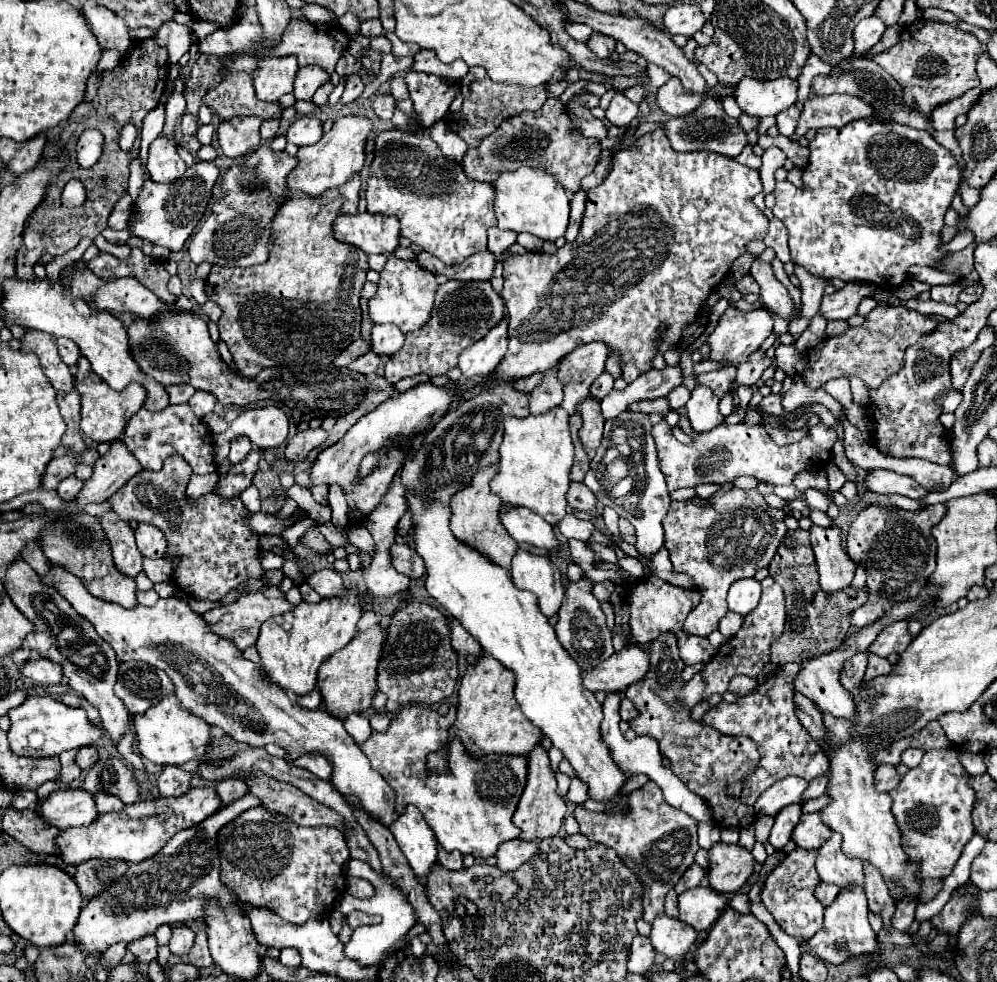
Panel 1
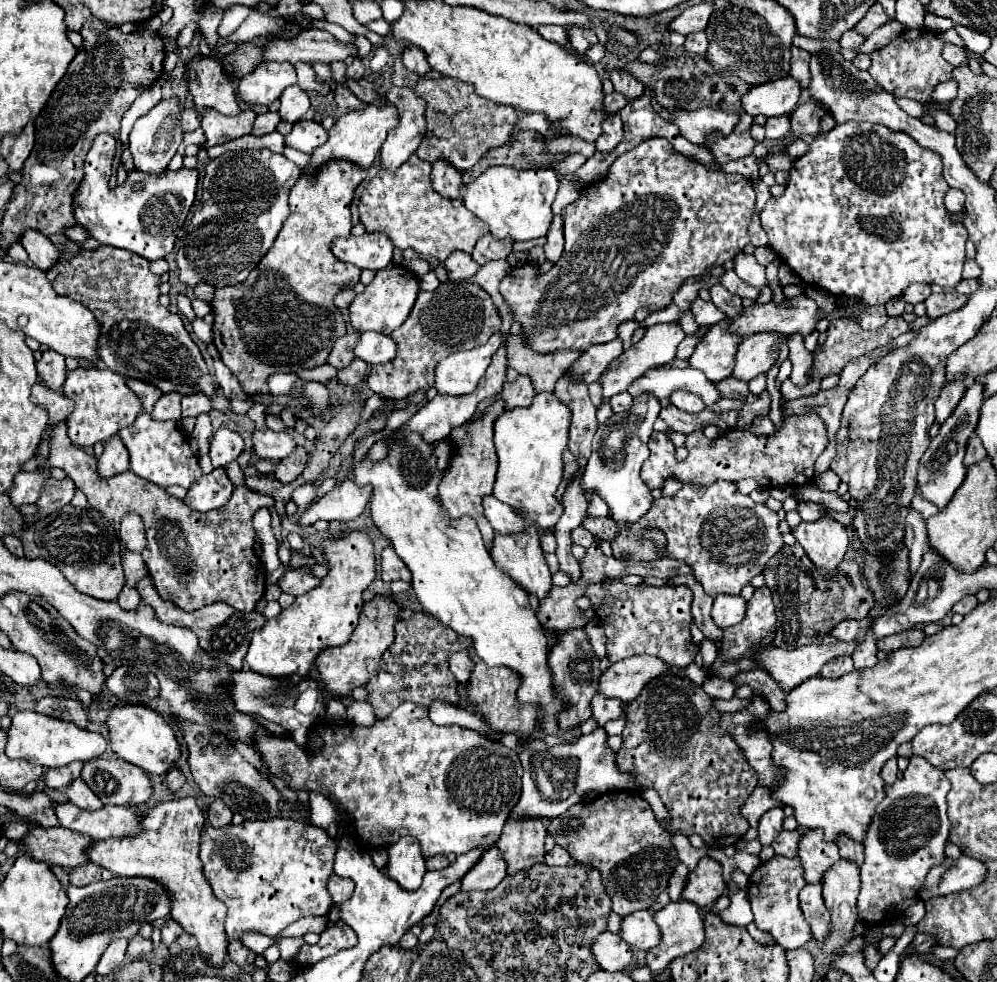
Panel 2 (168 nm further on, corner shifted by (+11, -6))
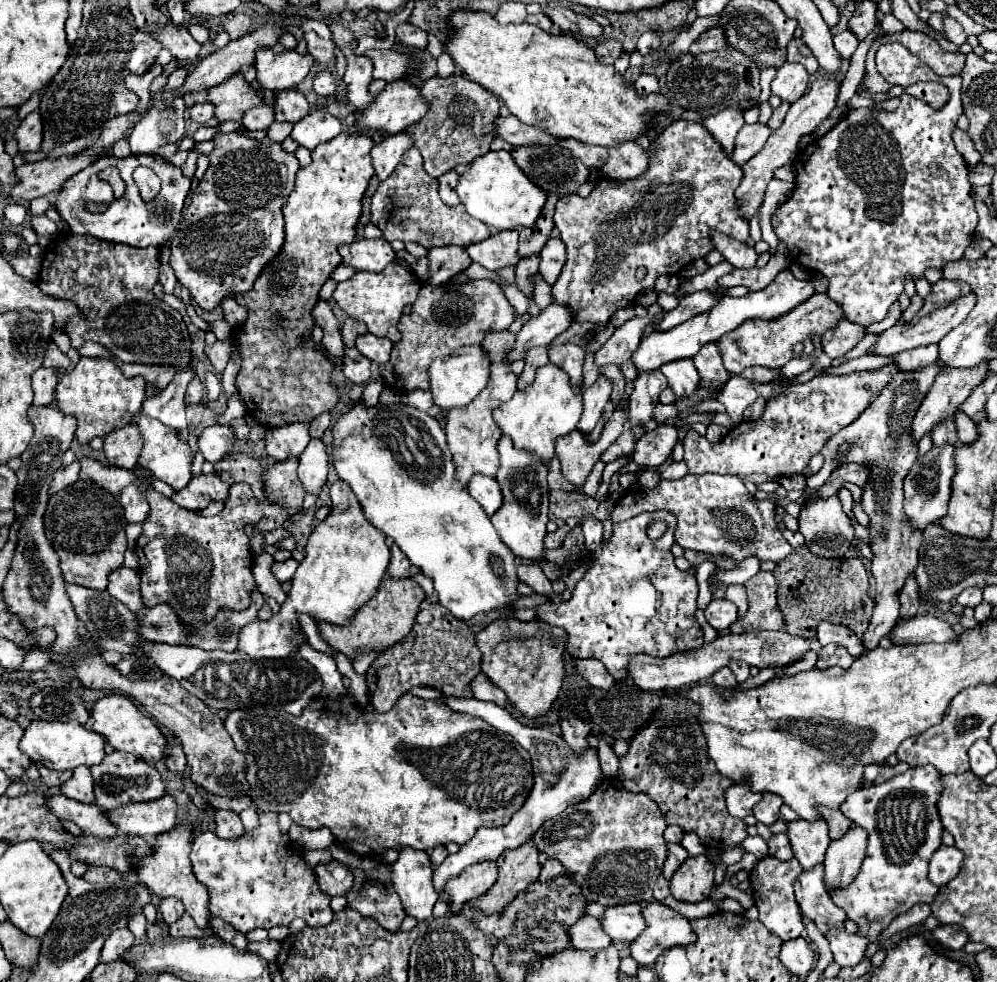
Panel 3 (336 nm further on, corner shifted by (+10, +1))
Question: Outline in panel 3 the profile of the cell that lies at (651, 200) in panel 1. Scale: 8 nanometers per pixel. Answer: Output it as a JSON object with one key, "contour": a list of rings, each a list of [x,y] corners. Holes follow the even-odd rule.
{"contour":[[[674,121],[670,123],[656,139],[656,147],[650,147],[650,169],[646,175],[638,177],[638,179],[632,179],[632,181],[612,181],[612,179],[602,179],[598,181],[598,185],[594,187],[594,191],[590,193],[590,197],[582,199],[580,195],[568,195],[568,197],[562,197],[558,199],[558,205],[556,205],[556,213],[554,213],[554,225],[556,229],[560,231],[560,239],[564,241],[564,245],[570,245],[570,253],[566,255],[566,265],[562,269],[562,275],[560,279],[554,283],[552,287],[552,295],[554,295],[554,301],[556,303],[566,303],[572,311],[574,311],[574,319],[576,321],[590,321],[590,323],[608,323],[608,319],[618,311],[618,309],[624,309],[628,305],[632,305],[634,297],[644,291],[644,289],[652,289],[654,287],[654,281],[656,277],[660,275],[676,275],[680,273],[690,261],[698,259],[698,257],[704,257],[708,251],[714,249],[712,241],[710,241],[710,235],[708,231],[712,229],[718,229],[726,235],[732,235],[734,239],[740,239],[740,241],[746,241],[748,239],[748,223],[744,219],[738,217],[738,205],[736,205],[736,197],[734,197],[734,189],[740,185],[740,167],[724,155],[724,149],[716,143],[716,139],[712,139],[710,131],[700,125],[700,123],[694,123],[694,121]],[[638,267],[646,267],[646,277],[642,281],[638,281],[634,277],[634,271]]]}

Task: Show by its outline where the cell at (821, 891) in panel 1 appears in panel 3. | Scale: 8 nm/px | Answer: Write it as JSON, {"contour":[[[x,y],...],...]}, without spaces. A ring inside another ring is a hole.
{"contour":[[[818,863],[812,871],[802,871],[802,875],[794,883],[796,903],[800,905],[802,913],[808,915],[824,935],[828,927],[844,927],[844,911],[836,907],[824,887],[824,865]]]}

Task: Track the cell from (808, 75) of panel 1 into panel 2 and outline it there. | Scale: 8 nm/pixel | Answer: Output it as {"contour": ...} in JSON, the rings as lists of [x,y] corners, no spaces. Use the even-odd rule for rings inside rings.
{"contour":[[[791,48],[791,76],[801,84],[801,90],[809,86],[809,58],[811,54],[799,48]]]}

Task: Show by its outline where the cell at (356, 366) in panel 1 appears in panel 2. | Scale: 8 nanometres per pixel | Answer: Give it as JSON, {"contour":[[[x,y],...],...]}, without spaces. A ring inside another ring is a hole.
{"contour":[[[355,358],[349,366],[345,366],[337,372],[337,380],[347,386],[355,386],[355,384],[363,382],[365,376],[367,376],[367,362],[363,362],[359,358]]]}

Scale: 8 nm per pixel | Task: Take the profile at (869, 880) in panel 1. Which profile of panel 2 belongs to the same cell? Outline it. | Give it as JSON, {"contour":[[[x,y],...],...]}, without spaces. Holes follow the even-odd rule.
{"contour":[[[839,838],[837,842],[839,846],[839,852],[841,852],[841,858],[843,860],[853,860],[857,866],[863,864],[863,846],[851,838]]]}

